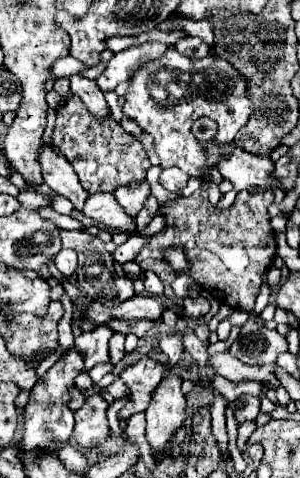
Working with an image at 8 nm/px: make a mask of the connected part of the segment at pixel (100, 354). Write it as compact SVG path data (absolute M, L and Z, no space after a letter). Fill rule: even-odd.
M101 325L95 331L87 331L75 339L75 343L81 345L81 349L87 353L87 367L83 371L89 371L97 363L109 361L108 343L111 335L113 335L113 331L107 325Z

